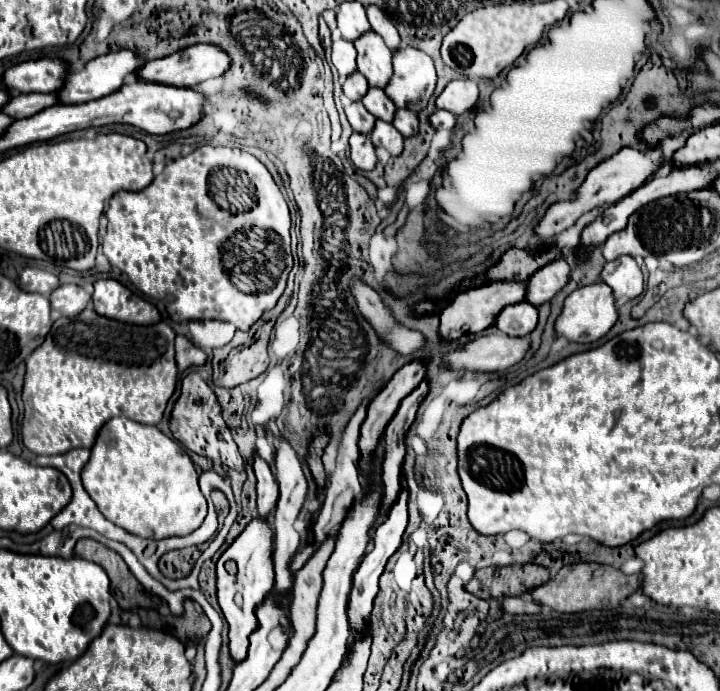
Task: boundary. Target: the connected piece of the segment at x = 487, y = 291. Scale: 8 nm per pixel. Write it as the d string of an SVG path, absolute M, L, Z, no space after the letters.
M492 281L476 289L458 293L440 313L440 335L444 339L460 339L464 333L480 333L496 323L500 311L526 299L526 283L520 281Z

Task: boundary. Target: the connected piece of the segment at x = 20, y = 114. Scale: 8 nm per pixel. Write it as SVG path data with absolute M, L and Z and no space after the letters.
M20 93L18 97L12 95L12 103L8 103L8 107L4 107L6 115L14 115L14 119L26 119L32 117L48 107L58 105L60 99L54 93Z

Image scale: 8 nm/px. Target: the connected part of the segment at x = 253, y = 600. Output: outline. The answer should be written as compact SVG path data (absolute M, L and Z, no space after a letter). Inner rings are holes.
M252 519L248 523L248 527L236 537L236 541L222 553L220 561L218 561L218 601L220 601L220 607L224 611L224 617L230 625L230 655L232 659L238 663L240 659L244 659L246 651L248 651L248 637L250 633L256 629L256 607L264 601L264 595L268 595L268 591L274 589L274 565L272 565L272 525L268 519ZM228 561L236 561L236 567L238 571L236 573L230 573L226 569L226 563Z

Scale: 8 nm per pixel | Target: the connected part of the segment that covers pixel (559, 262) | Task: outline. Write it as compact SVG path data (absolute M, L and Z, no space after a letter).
M564 257L554 259L552 263L544 265L532 279L528 281L528 301L536 307L550 301L570 279L570 265Z

